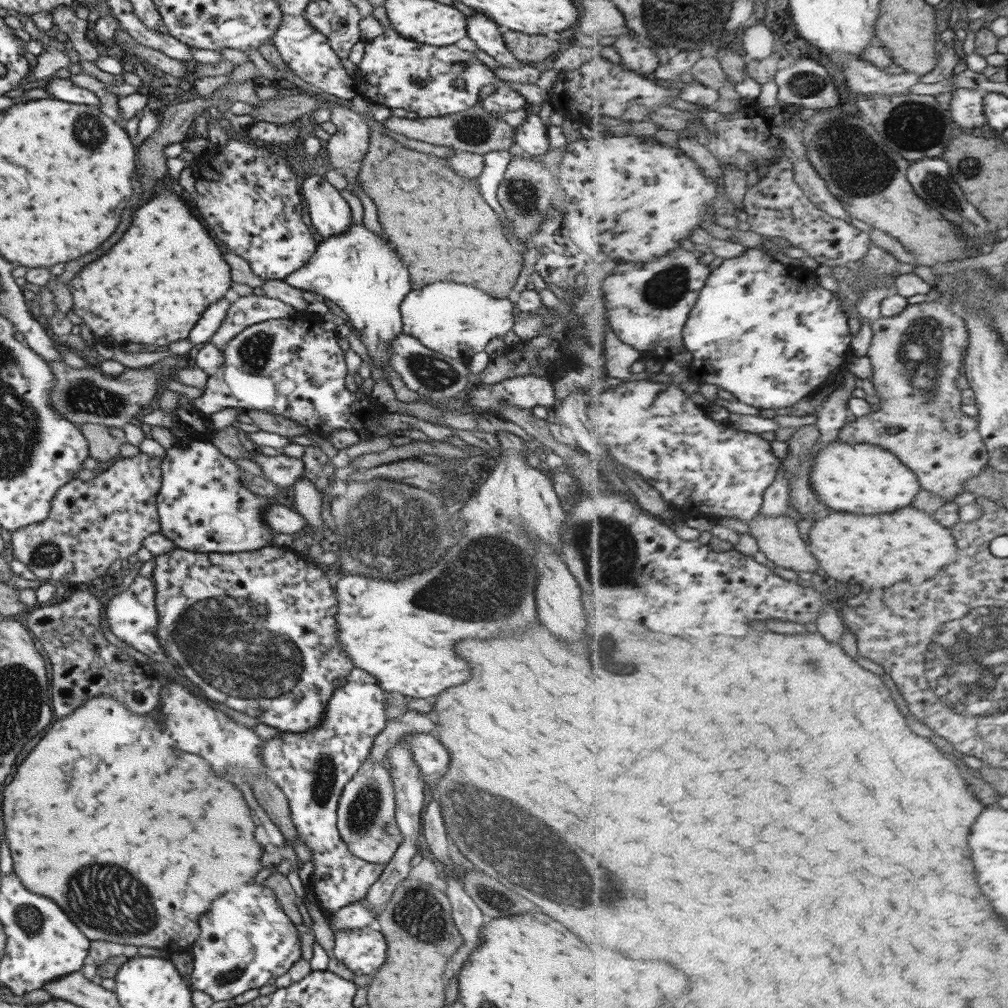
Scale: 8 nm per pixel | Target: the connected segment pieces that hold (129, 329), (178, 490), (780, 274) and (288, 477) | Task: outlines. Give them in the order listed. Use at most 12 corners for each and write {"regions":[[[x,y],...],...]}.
{"regions":[[[174,191],[65,285],[98,342],[187,339],[230,268]],[[208,441],[160,462],[159,534],[177,549],[272,545],[257,496]],[[762,247],[710,274],[691,364],[758,410],[853,358],[842,301]],[[252,453],[262,477],[288,489],[304,474],[303,461]]]}

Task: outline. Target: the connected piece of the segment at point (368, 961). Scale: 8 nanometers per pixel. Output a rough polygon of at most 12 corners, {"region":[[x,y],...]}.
{"region":[[367,925],[336,930],[334,934],[331,954],[357,980],[384,963],[383,935]]}

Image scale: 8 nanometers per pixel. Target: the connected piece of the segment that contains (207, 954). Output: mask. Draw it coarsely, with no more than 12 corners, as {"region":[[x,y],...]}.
{"region":[[243,884],[199,918],[186,981],[213,1001],[301,958],[270,888]]}

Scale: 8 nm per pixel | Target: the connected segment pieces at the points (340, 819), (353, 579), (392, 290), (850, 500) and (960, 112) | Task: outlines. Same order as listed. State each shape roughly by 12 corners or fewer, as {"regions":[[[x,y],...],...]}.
{"regions":[[[428,714],[387,722],[341,789],[339,838],[385,865],[401,843],[385,754],[397,739],[430,734]],[[523,442],[463,537],[399,580],[335,582],[336,639],[384,692],[467,680],[461,638],[535,620],[536,538],[566,511]],[[362,224],[283,279],[347,314],[370,366],[402,332],[409,274]],[[836,440],[812,481],[833,511],[914,504],[918,476],[876,444]],[[955,89],[954,122],[963,128],[988,124],[983,89]]]}

